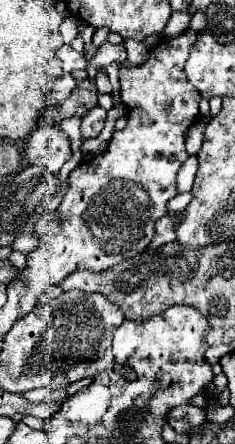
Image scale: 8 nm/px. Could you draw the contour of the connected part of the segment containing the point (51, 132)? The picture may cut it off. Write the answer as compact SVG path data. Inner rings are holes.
M46 124L46 126L34 128L26 144L24 156L28 164L44 166L48 168L48 172L58 172L62 164L72 156L70 140L60 130L58 124Z

